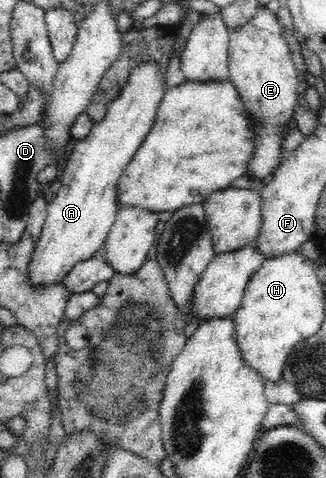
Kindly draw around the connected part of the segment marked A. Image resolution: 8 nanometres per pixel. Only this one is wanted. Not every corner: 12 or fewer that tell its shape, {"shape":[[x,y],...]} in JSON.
{"shape":[[147,59],[68,148],[29,275],[101,251],[167,86]]}

